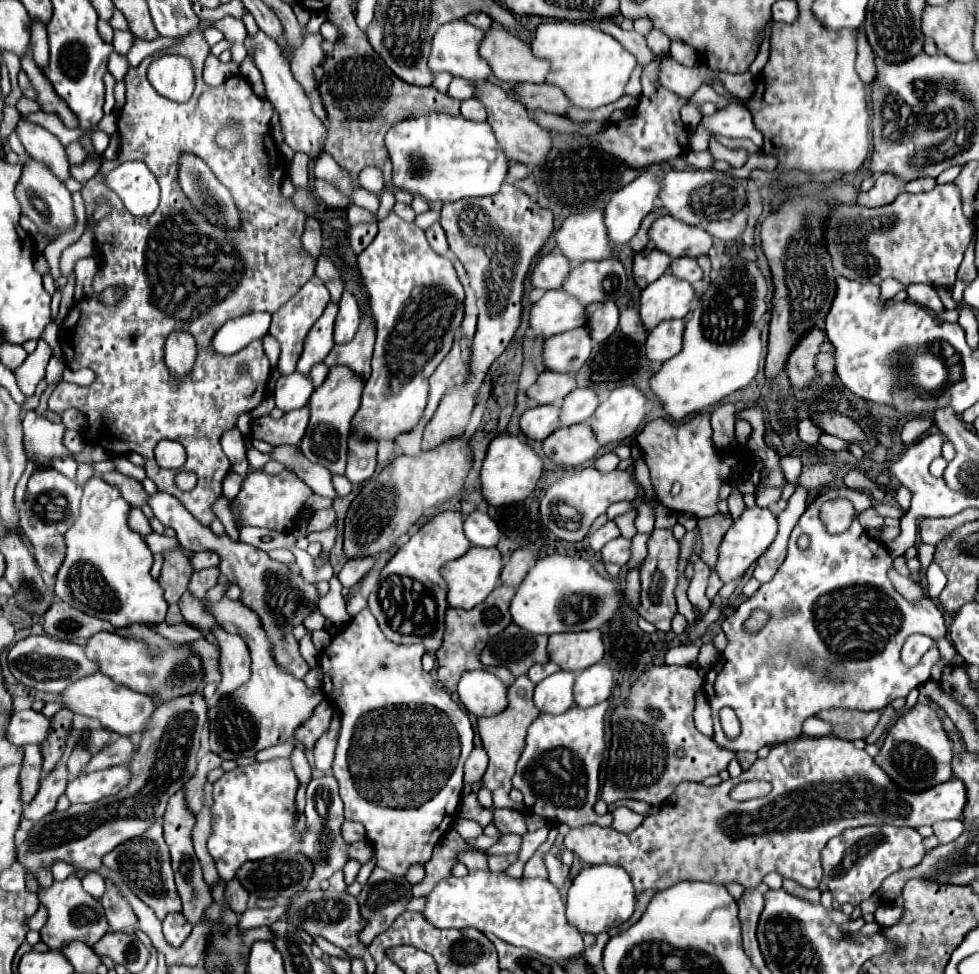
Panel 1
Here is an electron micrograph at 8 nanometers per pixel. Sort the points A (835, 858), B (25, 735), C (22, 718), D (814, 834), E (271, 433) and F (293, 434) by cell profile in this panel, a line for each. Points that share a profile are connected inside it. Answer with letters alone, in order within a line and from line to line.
A
B C
D
E F

